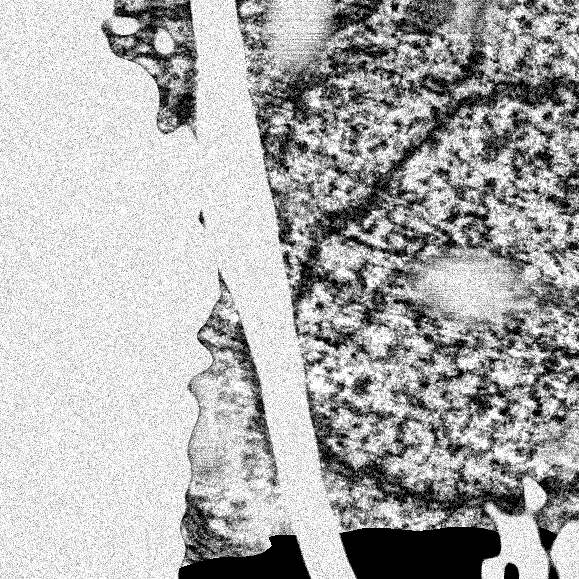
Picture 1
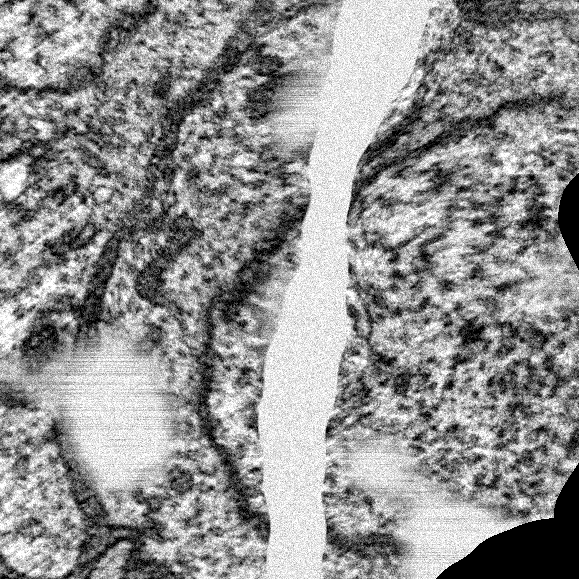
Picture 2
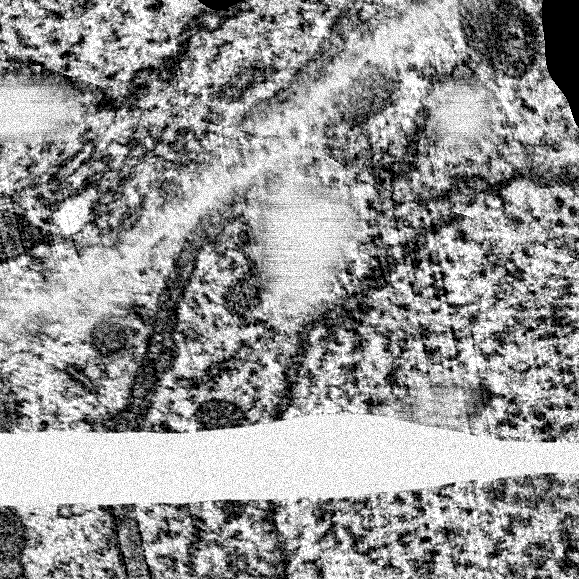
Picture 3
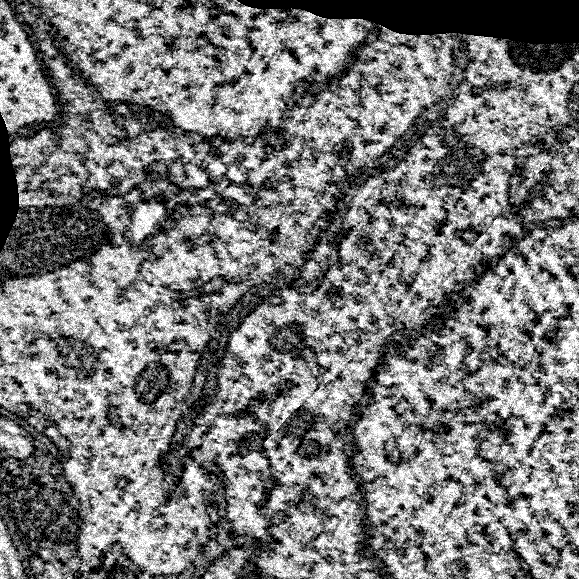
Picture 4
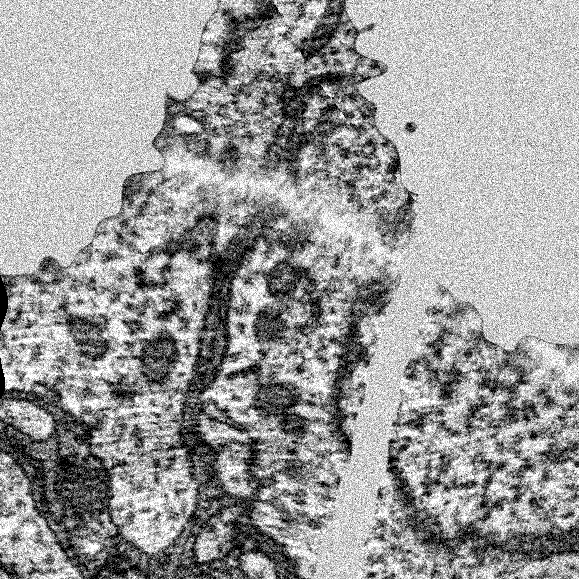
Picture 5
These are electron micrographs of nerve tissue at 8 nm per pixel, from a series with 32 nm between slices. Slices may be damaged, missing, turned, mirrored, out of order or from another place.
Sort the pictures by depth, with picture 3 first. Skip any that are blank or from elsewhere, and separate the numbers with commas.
3, 2, 4, 1, 5

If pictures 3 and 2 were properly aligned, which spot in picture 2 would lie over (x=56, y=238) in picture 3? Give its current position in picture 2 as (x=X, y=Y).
(x=1, y=203)

